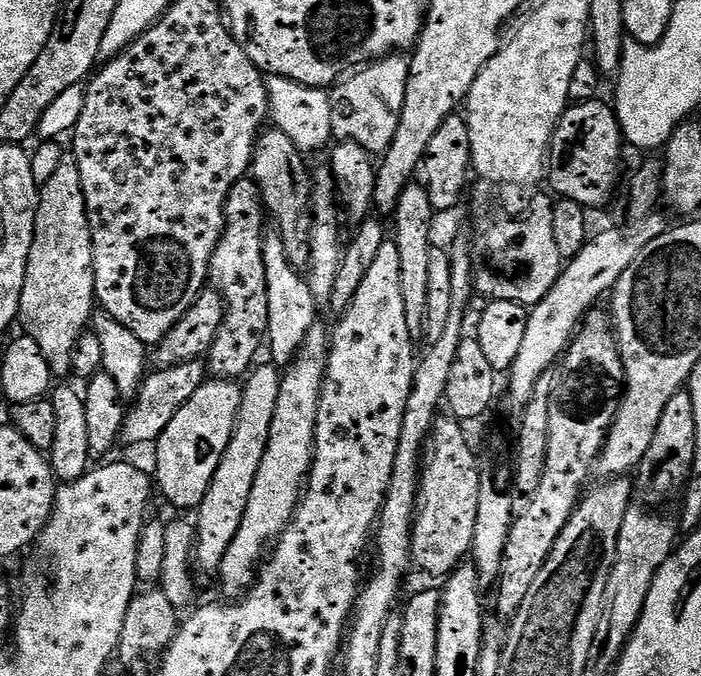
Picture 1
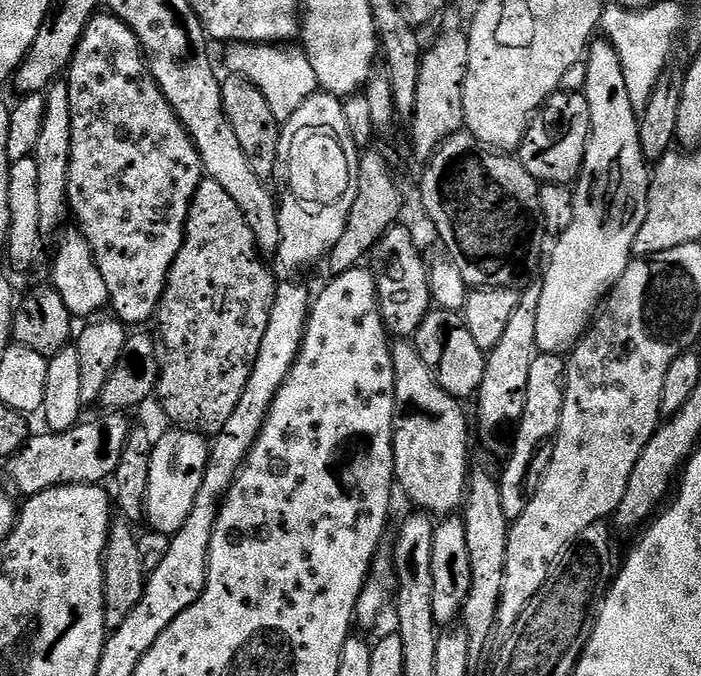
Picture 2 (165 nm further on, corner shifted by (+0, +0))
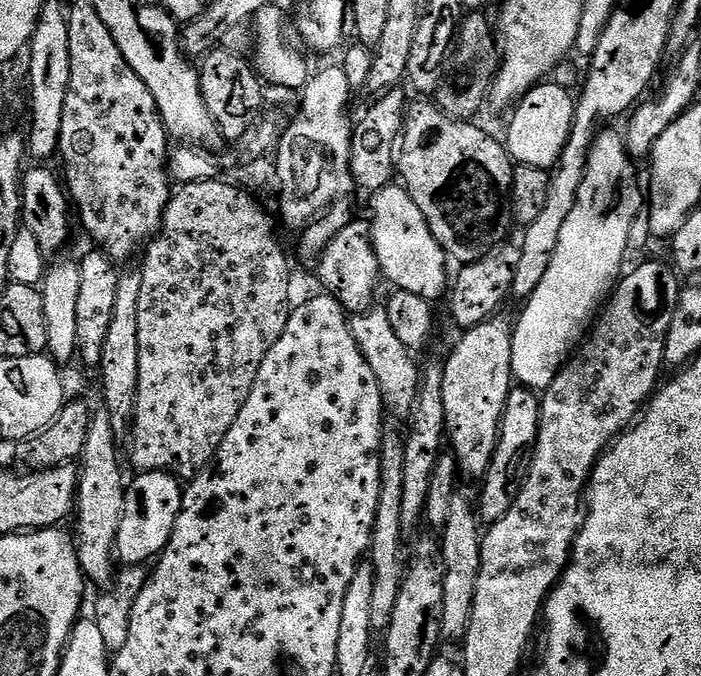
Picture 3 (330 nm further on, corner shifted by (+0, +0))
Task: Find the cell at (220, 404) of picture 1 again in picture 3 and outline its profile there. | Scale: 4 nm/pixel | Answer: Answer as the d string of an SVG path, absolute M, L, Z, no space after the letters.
M142 472L135 478L137 480L133 484L131 481L124 493L122 522L118 526L116 539L116 556L124 566L147 565L159 557L170 542L174 522L178 522L178 514L184 501L181 481L169 472Z

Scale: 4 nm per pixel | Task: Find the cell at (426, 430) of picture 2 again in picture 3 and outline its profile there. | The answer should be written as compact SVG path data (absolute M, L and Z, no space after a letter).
M373 306L366 312L355 313L350 320L352 333L368 360L370 370L374 370L374 378L378 378L378 386L382 394L385 413L396 416L411 417L416 400L420 397L421 365L416 365L413 349L402 346L402 338L394 334L394 325L390 323L387 307Z

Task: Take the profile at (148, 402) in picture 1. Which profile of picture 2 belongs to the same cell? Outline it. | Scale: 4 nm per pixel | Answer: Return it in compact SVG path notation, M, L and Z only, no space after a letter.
M109 411L107 414L100 414L104 416L100 416L97 420L88 420L85 419L83 422L76 425L76 427L71 428L66 432L49 432L47 430L41 431L41 436L38 434L33 435L31 439L22 445L22 447L17 450L17 452L10 457L7 461L8 465L8 476L12 479L11 487L15 489L17 493L21 492L21 497L27 498L29 496L34 496L36 494L42 494L46 490L50 490L51 488L57 488L58 486L62 486L63 484L99 484L103 485L105 482L111 481L113 477L115 477L116 471L118 470L118 458L122 454L122 450L124 449L124 444L128 440L128 434L130 431L130 423L128 424L127 415L124 412L114 412Z

